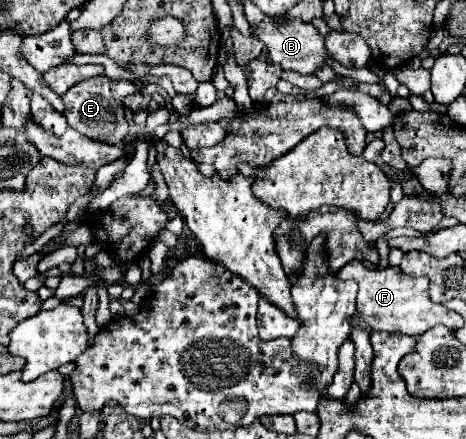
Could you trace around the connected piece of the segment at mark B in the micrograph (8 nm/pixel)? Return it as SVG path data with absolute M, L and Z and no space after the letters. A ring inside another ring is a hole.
M288 19L286 25L274 25L274 23L258 23L252 27L252 33L256 39L260 39L268 47L268 59L276 65L280 65L284 71L292 69L298 73L316 73L320 67L328 65L330 53L324 45L324 37L318 33L318 29L310 23Z

